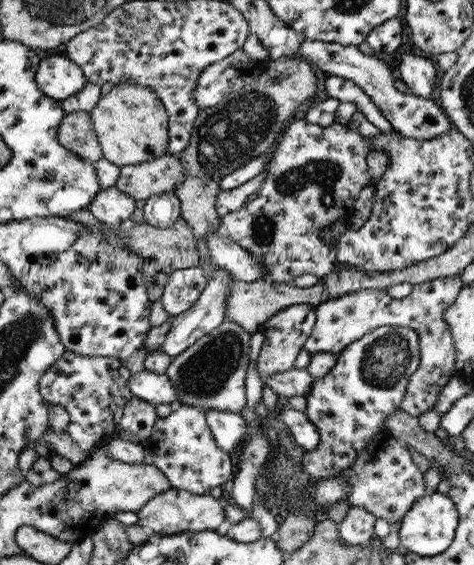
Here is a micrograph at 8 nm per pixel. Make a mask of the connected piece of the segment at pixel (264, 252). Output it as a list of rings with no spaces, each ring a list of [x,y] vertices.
[[[303,118],[287,125],[268,155],[270,169],[259,191],[249,196],[241,210],[222,217],[221,227],[227,235],[267,266],[267,275],[259,280],[287,284],[292,283],[299,274],[311,273],[323,278],[334,270],[337,241],[325,240],[321,233],[323,229],[331,229],[339,217],[350,217],[359,192],[372,182],[366,163],[369,152],[371,140],[339,122],[321,127]]]

